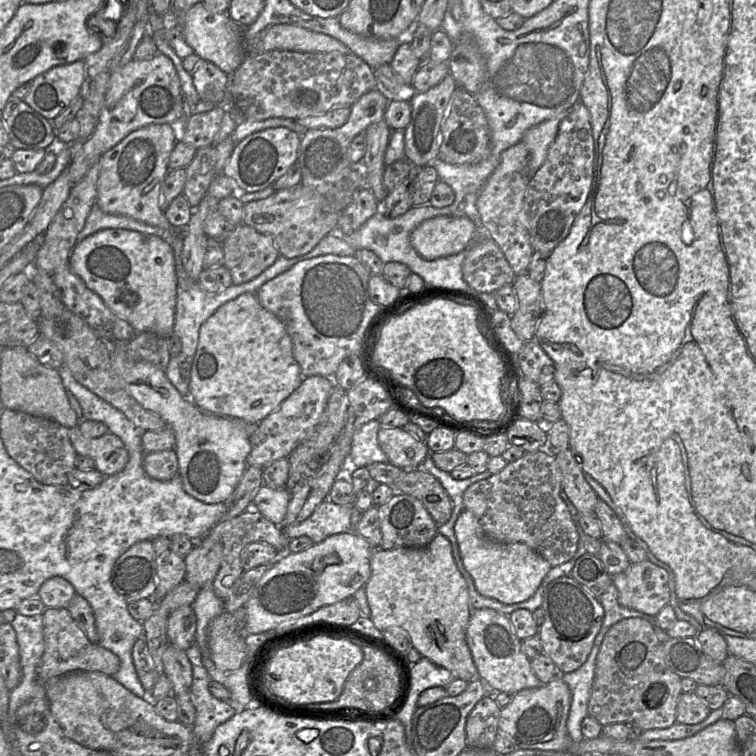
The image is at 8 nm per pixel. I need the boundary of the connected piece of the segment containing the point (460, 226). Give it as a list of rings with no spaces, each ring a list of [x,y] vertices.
[[[437,216],[423,221],[411,233],[415,251],[427,261],[458,254],[476,238],[476,226],[467,217]]]

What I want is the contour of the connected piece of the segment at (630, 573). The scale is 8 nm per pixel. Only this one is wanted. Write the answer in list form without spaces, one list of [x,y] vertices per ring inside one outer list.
[[[647,559],[630,563],[629,567],[612,575],[612,583],[618,590],[620,605],[656,616],[669,604],[669,574]]]

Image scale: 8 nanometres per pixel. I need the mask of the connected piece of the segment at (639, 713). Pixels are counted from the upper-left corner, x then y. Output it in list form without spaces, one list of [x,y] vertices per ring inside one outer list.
[[[639,617],[623,619],[605,634],[596,658],[588,716],[602,726],[633,724],[642,730],[669,728],[676,723],[682,678],[666,663],[663,643],[651,624]]]

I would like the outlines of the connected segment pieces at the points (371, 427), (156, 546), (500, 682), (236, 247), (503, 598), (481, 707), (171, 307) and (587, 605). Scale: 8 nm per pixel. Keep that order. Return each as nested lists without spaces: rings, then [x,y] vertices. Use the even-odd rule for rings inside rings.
[[[379,420],[362,425],[353,435],[348,455],[348,469],[355,470],[371,463],[388,463],[388,458],[378,443]]]
[[[170,538],[152,540],[156,569],[156,588],[153,599],[159,601],[185,580],[184,558],[172,549]]]
[[[492,609],[471,610],[466,630],[466,641],[478,677],[485,682],[488,689],[514,695],[523,689],[535,688],[541,685],[532,670],[529,658],[522,652],[521,641],[516,636],[508,615]]]
[[[244,224],[237,225],[221,247],[224,252],[224,267],[229,271],[234,285],[240,285],[256,278],[280,256],[271,235],[257,232]]]
[[[463,509],[454,525],[459,554],[477,592],[504,604],[516,604],[534,595],[552,566],[523,543],[501,543],[488,538],[475,515]]]
[[[484,696],[469,713],[466,726],[467,748],[493,749],[498,734],[501,707],[495,697]]]
[[[104,229],[75,245],[69,267],[137,333],[150,332],[164,338],[172,334],[177,298],[175,258],[171,246],[160,237],[126,229]]]
[[[568,575],[559,577],[547,585],[540,608],[544,612],[544,621],[537,635],[541,641],[543,653],[555,663],[559,675],[577,670],[586,662],[601,629],[604,619],[602,605],[583,585]]]

